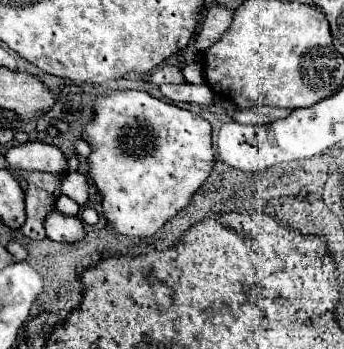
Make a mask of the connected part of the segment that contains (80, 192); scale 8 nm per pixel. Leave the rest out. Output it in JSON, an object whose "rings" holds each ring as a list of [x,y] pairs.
{"rings":[[[66,173],[66,177],[62,177],[60,181],[60,191],[74,199],[80,207],[88,201],[88,191],[90,191],[90,185],[88,185],[88,177],[84,173]]]}

